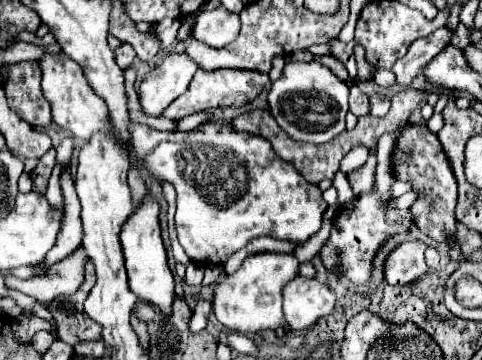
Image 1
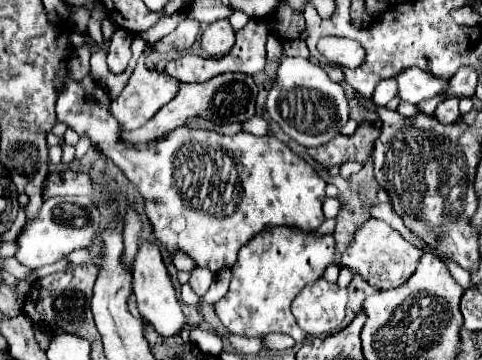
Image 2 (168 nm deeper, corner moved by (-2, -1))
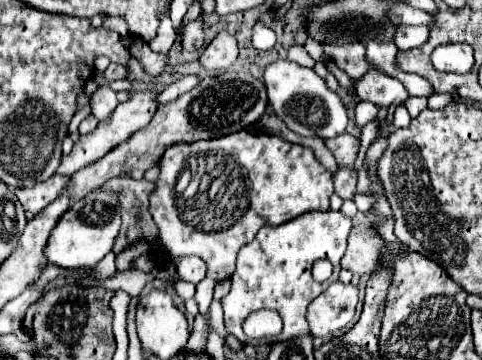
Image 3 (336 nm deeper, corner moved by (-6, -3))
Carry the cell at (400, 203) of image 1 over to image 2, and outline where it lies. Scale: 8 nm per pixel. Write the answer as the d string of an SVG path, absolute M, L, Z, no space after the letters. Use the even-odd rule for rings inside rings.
M327 198L323 202L323 214L325 218L337 218L341 212L341 202L337 198Z

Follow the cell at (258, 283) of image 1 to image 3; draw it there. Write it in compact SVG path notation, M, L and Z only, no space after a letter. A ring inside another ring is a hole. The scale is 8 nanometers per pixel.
M339 210L327 212L307 212L297 216L295 220L281 224L281 226L267 226L261 228L255 240L239 250L237 256L237 270L231 276L231 290L221 300L225 310L225 328L233 334L239 342L249 344L251 340L245 336L241 324L243 320L261 308L269 308L279 312L283 318L283 330L271 338L271 342L283 342L299 336L301 332L309 332L307 326L307 306L313 298L327 290L329 284L339 280L341 258L347 248L347 236L353 228L351 218L347 218ZM327 258L333 264L333 274L327 282L319 284L311 276L311 266L315 260Z

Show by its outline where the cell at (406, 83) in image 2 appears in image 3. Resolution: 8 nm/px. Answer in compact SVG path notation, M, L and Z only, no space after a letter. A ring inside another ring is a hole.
M377 70L365 72L361 78L355 80L353 88L349 90L357 100L361 102L371 102L375 106L389 106L389 104L403 104L403 100L409 98L405 86Z

